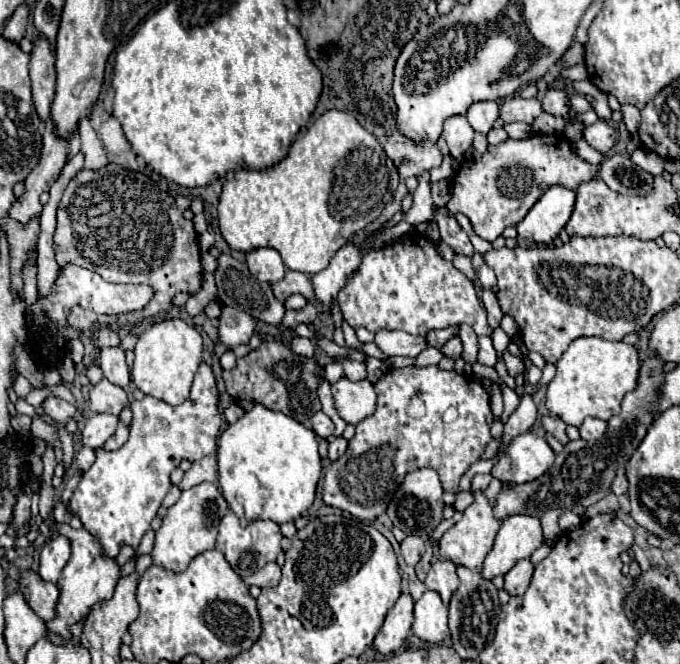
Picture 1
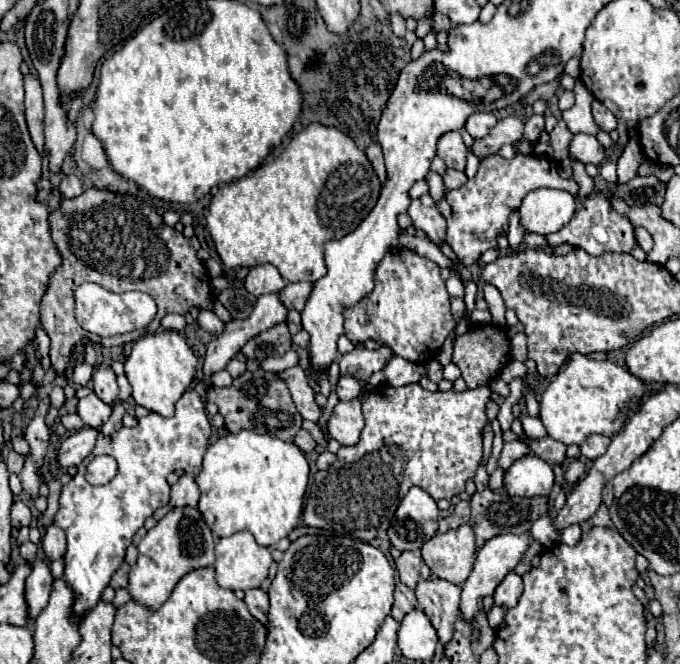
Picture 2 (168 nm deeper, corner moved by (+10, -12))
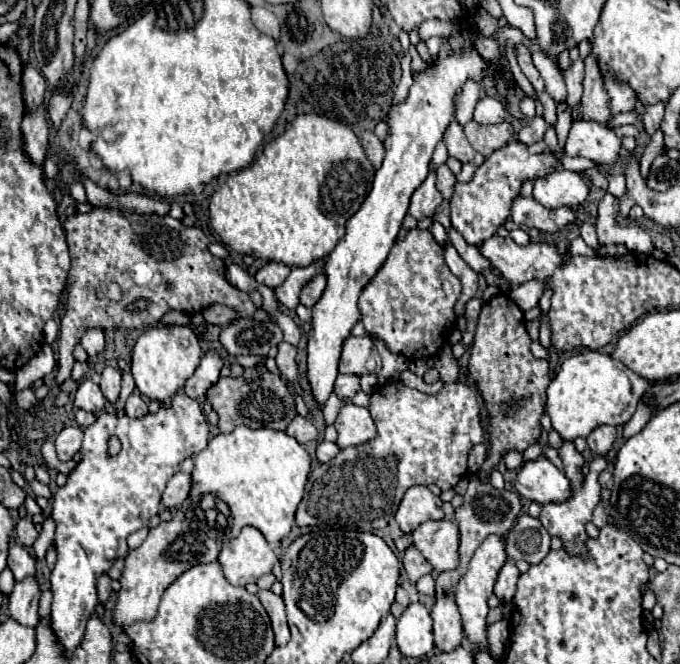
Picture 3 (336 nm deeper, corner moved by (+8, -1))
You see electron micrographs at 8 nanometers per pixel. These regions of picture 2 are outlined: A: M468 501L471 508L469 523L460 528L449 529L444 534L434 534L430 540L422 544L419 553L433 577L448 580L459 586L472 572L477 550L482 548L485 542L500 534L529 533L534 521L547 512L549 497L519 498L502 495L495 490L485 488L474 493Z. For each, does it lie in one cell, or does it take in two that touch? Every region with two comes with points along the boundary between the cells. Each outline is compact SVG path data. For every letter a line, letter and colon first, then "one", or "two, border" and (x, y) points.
A: two, border (469, 523), (473, 531), (476, 550)

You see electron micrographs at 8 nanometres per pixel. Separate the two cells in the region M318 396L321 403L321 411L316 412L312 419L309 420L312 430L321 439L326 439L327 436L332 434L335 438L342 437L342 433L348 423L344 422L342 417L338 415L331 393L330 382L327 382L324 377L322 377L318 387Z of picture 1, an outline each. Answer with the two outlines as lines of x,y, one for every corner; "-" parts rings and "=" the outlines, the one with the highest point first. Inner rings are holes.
322,377
320,385
318,387
318,396
321,403
321,411
325,412
330,420
334,423
335,429
333,432
333,436
335,438
342,437
342,433
348,423
342,420
342,417
338,415
338,411
335,408
335,402
331,393
331,385
330,382
327,382
324,377
=
318,411
312,419
309,420
310,426
314,432
321,439
326,439
327,436
331,436
334,432
335,426
330,417
325,412

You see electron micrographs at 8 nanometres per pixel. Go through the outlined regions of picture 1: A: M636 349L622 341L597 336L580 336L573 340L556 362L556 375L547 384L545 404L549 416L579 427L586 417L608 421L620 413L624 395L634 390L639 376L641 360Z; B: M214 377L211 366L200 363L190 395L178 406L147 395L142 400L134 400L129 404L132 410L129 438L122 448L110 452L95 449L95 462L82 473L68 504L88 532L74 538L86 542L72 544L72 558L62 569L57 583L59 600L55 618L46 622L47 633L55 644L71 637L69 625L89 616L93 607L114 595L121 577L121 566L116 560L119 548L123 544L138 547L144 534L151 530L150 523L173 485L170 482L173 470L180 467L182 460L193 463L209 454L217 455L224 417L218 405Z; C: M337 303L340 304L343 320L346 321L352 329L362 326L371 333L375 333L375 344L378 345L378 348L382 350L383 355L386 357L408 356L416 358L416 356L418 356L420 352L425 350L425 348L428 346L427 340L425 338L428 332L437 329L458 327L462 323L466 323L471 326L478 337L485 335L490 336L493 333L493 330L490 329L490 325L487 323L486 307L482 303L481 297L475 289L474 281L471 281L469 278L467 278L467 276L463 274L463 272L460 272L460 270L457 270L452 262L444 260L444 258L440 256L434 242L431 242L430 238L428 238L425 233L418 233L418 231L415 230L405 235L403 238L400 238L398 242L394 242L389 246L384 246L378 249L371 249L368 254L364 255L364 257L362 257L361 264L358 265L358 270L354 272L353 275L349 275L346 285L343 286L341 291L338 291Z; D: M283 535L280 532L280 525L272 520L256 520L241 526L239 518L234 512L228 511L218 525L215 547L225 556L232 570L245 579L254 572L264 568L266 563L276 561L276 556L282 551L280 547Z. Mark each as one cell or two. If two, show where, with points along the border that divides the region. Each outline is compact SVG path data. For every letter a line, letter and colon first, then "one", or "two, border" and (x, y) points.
A: one
B: two, border (88, 532), (97, 537), (102, 552), (115, 559)
C: two, border (375, 333), (379, 329), (402, 329), (424, 337)
D: one

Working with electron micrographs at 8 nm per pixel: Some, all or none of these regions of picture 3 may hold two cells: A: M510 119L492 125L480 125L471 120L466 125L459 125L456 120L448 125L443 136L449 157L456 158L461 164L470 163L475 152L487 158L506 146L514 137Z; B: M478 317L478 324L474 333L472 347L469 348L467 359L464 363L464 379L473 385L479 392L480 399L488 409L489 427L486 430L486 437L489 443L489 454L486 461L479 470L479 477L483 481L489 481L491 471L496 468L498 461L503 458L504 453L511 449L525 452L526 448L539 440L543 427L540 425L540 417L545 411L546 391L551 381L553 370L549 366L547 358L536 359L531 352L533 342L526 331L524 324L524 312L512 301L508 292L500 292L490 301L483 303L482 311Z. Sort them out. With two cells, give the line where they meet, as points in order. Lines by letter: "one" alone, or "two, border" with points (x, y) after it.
A: two, border (463, 126), (462, 130), (465, 137), (475, 151)
B: one

